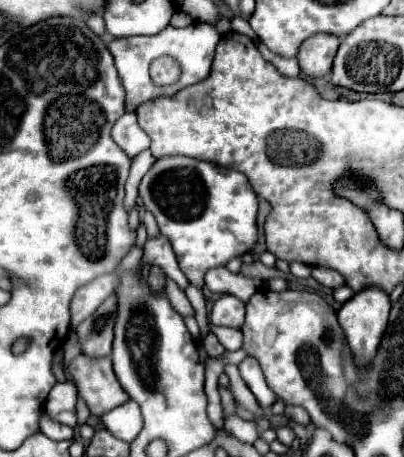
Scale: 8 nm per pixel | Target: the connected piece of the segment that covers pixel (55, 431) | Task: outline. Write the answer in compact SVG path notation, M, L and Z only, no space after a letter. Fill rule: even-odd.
M44 410L42 416L40 416L40 430L42 430L48 438L52 438L52 440L68 440L68 438L74 436L74 430L72 430L70 426L64 426L64 424L60 424L60 422L54 422L54 420L46 414L46 410Z

